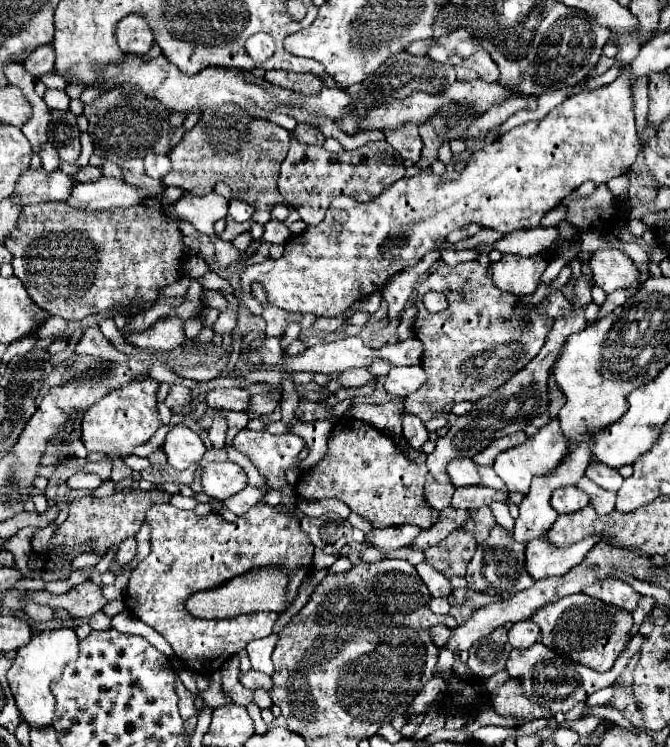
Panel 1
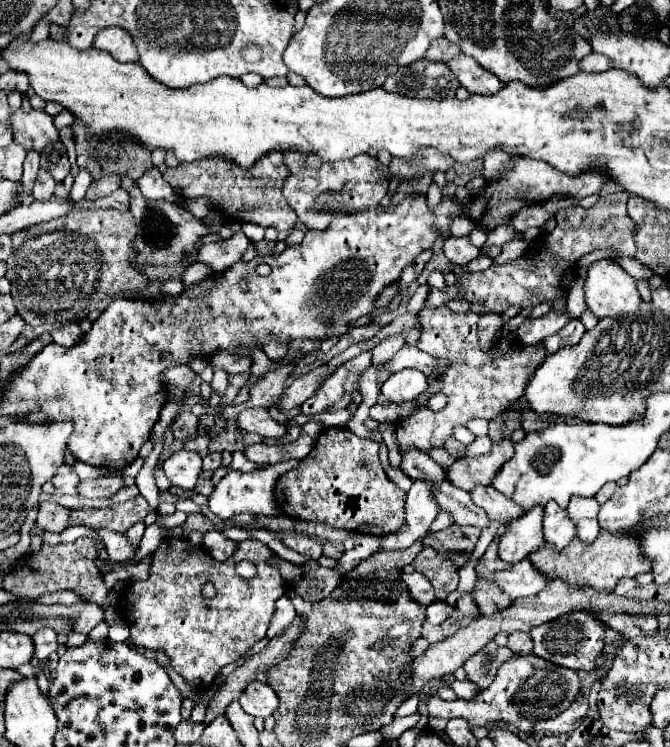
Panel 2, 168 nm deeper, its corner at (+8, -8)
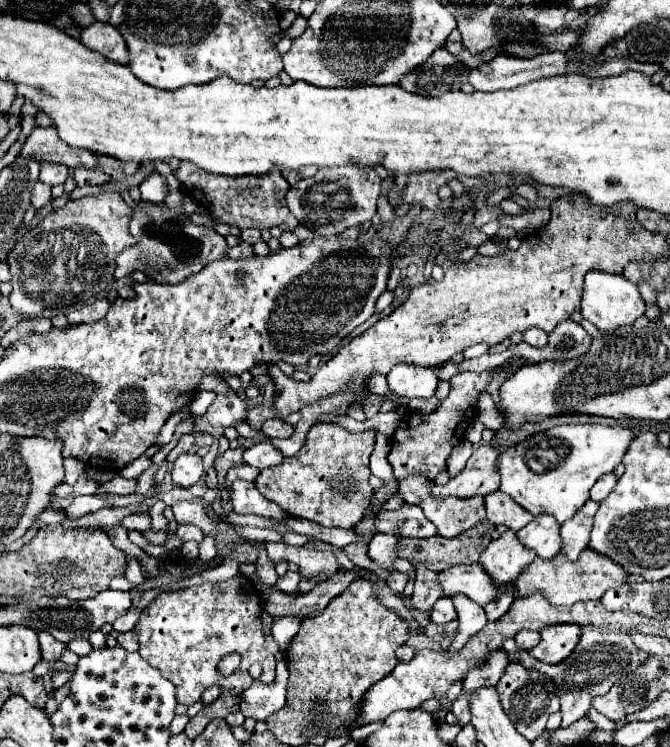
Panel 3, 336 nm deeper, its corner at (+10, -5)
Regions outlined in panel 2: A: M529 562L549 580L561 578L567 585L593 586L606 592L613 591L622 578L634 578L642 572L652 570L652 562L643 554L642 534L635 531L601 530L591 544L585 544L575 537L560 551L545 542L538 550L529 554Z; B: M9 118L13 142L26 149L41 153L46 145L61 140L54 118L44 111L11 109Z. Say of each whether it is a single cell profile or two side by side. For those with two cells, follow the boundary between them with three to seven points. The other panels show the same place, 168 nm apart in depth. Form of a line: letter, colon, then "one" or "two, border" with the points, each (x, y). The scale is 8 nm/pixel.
A: one
B: one

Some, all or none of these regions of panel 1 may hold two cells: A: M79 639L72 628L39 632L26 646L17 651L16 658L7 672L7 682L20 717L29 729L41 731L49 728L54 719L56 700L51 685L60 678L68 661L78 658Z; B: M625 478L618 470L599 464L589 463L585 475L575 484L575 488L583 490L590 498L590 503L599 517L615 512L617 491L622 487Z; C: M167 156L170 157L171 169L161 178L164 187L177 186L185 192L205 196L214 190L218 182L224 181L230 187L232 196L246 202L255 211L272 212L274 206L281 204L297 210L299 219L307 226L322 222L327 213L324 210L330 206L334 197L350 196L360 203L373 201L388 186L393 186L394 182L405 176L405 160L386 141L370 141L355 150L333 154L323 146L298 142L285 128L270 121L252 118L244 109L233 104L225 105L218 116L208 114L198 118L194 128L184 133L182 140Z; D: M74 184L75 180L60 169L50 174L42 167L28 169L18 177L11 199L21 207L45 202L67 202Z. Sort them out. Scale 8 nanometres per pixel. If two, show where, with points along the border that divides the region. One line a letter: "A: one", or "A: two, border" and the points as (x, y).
A: one
B: two, border (585, 474), (604, 489), (616, 492)
C: two, border (291, 137), (287, 154), (281, 162), (277, 177), (277, 189), (293, 208)
D: one

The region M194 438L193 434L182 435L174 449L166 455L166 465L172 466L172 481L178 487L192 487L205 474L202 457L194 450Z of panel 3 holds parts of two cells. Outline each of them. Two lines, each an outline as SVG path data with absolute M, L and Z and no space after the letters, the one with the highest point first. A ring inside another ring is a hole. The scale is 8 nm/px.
M193 434L182 435L180 440L176 443L174 449L166 455L166 465L172 466L176 462L176 458L183 453L194 451L195 439Z
M195 450L179 455L171 469L174 484L189 488L198 483L205 474L202 462L202 457L199 457Z

